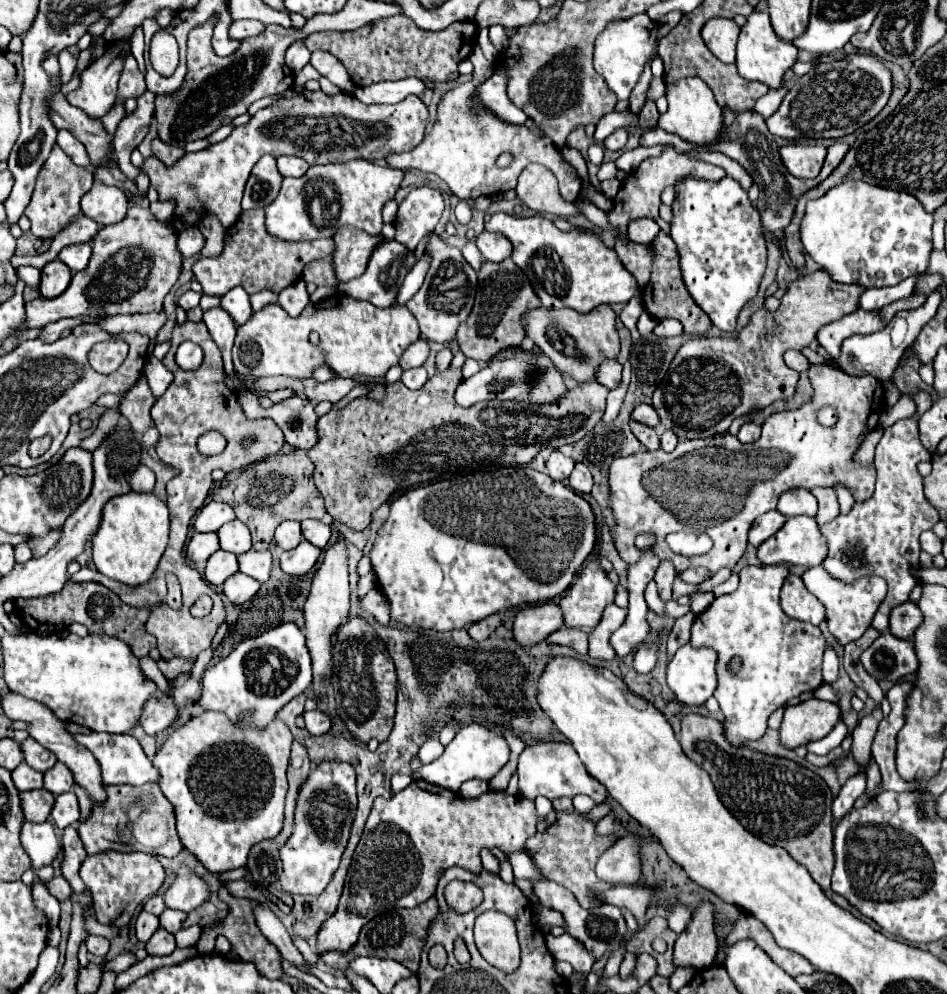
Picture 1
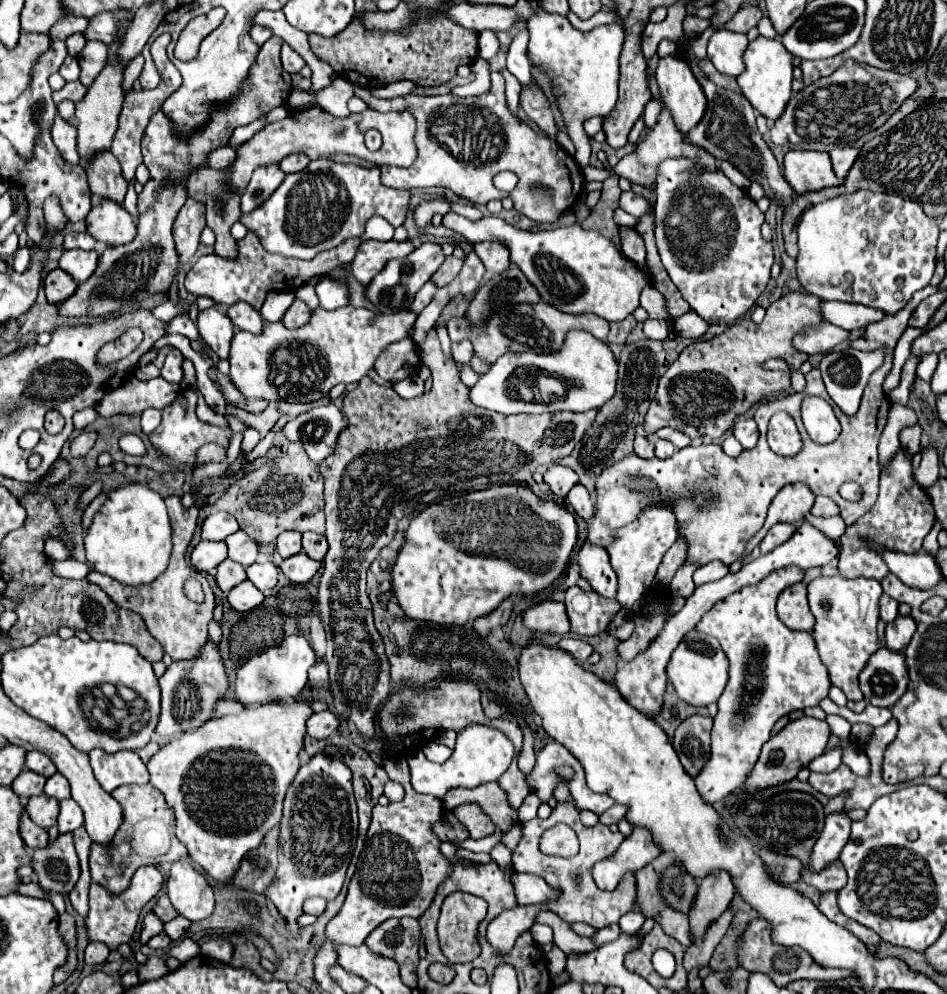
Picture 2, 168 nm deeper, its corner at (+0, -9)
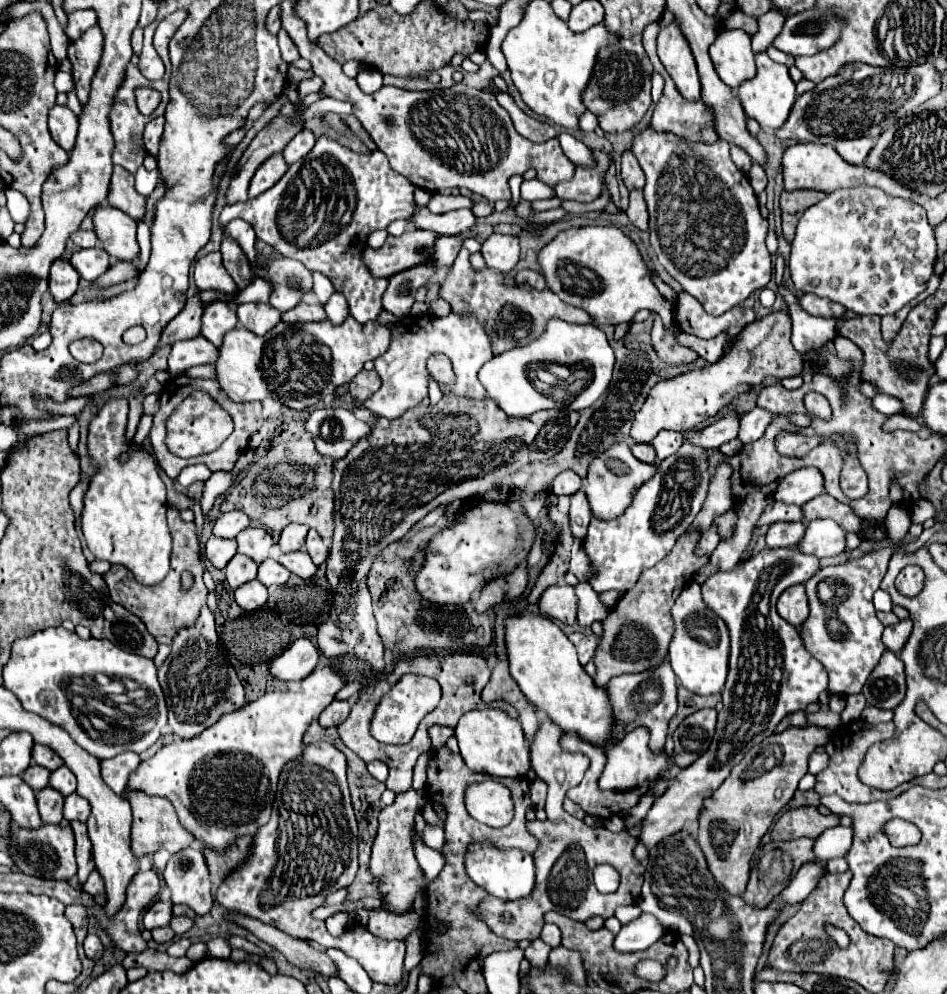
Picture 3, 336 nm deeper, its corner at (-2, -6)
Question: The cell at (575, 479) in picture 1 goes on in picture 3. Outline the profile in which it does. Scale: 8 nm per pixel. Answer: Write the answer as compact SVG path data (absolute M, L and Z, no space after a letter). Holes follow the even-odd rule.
M578 490L576 494L570 496L570 530L572 530L572 536L576 540L582 540L586 536L586 530L588 530L588 524L590 524L590 518L592 518L592 510L588 506L588 498L582 490Z

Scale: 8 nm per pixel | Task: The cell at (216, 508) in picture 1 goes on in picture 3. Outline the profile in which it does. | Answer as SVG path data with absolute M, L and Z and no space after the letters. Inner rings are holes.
M226 512L216 520L216 524L212 528L212 534L220 536L220 538L236 538L248 526L250 526L250 518L246 514Z

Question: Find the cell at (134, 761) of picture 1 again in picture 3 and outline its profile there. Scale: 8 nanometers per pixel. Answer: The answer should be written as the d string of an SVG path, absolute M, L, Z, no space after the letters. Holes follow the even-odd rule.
M124 752L114 758L102 760L100 762L102 778L116 794L124 794L126 784L128 784L128 776L138 768L138 764L140 764L140 758L134 752Z

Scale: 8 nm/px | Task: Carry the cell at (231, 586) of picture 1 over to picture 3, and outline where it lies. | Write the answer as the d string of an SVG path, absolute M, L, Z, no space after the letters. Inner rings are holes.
M250 580L236 590L236 602L242 610L258 610L266 604L266 600L268 600L268 590L258 580Z

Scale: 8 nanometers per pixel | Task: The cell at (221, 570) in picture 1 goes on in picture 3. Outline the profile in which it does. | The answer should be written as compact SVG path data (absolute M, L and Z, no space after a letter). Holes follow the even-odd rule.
M236 554L228 562L228 566L224 568L224 572L226 572L226 580L228 580L230 588L236 590L238 586L242 586L242 584L246 584L246 582L250 582L250 580L256 578L258 564L252 558L246 558L242 554Z

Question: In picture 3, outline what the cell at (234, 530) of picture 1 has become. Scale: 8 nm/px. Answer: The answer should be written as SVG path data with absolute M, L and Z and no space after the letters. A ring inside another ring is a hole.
M246 528L242 534L236 536L238 540L238 552L250 556L254 562L264 562L268 558L268 552L274 544L274 538L264 528Z

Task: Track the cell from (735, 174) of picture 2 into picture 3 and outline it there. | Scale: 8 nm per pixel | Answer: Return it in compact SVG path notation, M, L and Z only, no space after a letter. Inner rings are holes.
M730 146L730 154L732 154L732 162L738 166L738 170L742 170L744 174L748 174L750 166L752 166L750 156L742 148L738 148L738 146Z

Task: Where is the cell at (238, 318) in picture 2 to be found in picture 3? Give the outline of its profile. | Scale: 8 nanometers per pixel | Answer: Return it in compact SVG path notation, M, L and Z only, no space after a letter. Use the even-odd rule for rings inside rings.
M240 304L236 312L240 324L258 336L264 336L282 320L282 314L270 304Z

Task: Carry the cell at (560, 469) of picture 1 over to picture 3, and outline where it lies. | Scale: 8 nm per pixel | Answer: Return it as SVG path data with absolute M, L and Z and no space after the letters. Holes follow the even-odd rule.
M564 470L560 472L554 482L552 482L552 492L556 496L572 496L574 492L578 492L582 488L582 480L578 478L578 474L574 474L572 470Z

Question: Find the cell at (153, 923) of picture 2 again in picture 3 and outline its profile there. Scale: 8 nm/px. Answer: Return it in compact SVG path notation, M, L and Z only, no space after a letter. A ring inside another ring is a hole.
M158 900L146 910L146 914L144 914L144 928L146 930L154 930L158 926L170 924L170 920L172 920L172 902L170 900L168 902Z

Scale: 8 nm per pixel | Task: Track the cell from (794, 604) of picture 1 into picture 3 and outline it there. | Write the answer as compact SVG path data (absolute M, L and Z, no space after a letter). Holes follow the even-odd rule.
M804 584L790 586L782 592L782 596L778 598L778 614L792 626L802 626L802 622L808 618L808 598L804 592Z

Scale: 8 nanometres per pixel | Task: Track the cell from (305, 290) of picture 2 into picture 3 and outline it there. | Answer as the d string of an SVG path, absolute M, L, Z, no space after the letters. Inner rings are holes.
M334 292L330 296L330 300L324 304L324 310L328 314L328 320L332 324L340 324L344 318L348 318L348 304L346 304L346 298L338 292Z

